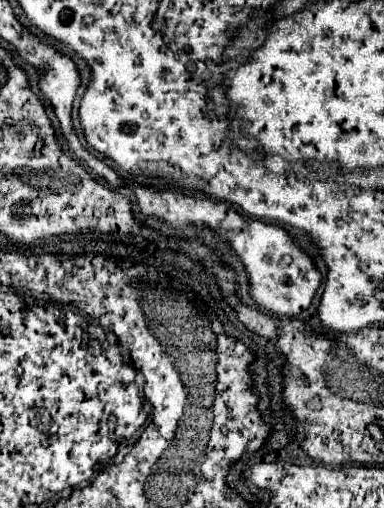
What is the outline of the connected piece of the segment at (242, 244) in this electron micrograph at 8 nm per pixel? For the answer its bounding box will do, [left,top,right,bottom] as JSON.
[229,219,321,317]

